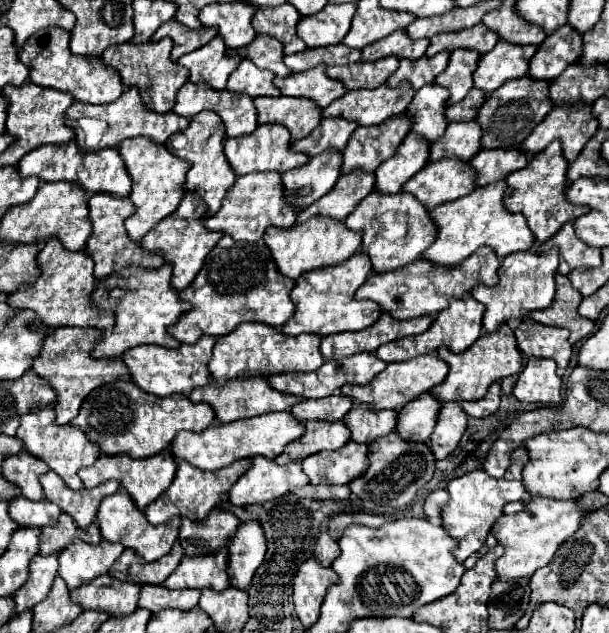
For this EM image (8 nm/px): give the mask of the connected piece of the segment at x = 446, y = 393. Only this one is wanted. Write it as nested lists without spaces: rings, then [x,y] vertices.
[[[502,323],[494,333],[482,335],[470,349],[466,349],[466,353],[450,353],[450,349],[446,349],[442,345],[442,349],[438,349],[438,357],[442,357],[450,365],[450,373],[448,373],[446,381],[442,381],[442,385],[436,385],[434,389],[430,389],[430,393],[436,395],[442,403],[478,401],[480,397],[484,397],[484,393],[488,391],[488,387],[494,381],[514,375],[522,369],[522,355],[520,355],[514,331],[508,327],[508,323]]]

